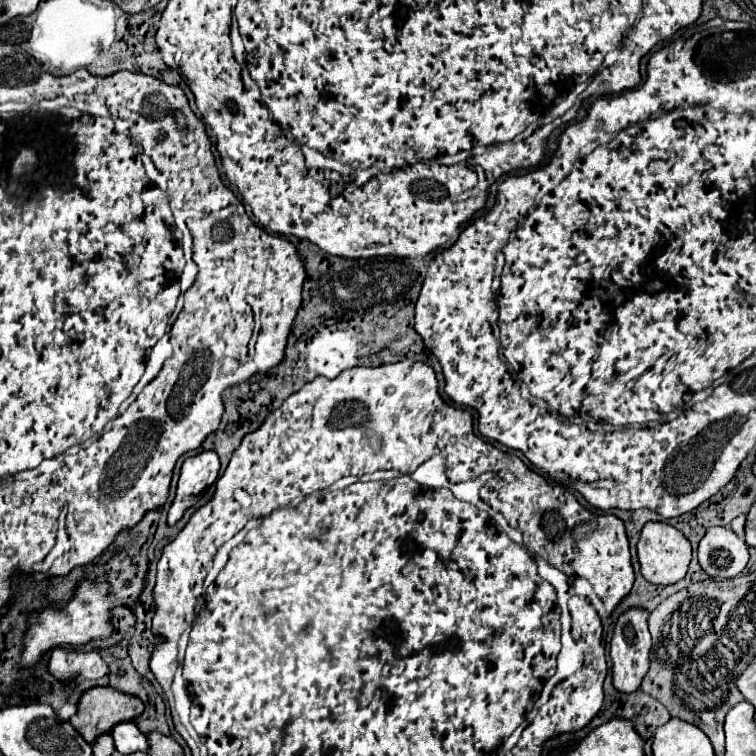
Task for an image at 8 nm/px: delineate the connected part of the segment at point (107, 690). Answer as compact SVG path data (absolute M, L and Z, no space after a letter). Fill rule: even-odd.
M93 687L83 693L71 725L93 745L101 733L109 733L117 723L131 721L141 713L143 703L137 697L123 695L111 687Z

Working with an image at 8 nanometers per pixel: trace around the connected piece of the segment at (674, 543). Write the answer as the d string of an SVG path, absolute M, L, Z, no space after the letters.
M649 521L641 529L641 537L637 543L637 555L639 555L639 563L641 563L641 575L649 583L671 585L685 577L689 561L691 561L691 545L689 545L687 537L677 527L673 527L669 523Z

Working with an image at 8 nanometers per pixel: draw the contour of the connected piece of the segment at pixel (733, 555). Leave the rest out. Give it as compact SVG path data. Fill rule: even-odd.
M709 527L699 541L697 557L707 575L715 579L729 579L745 569L749 551L731 527Z

